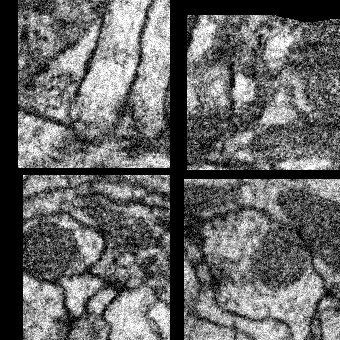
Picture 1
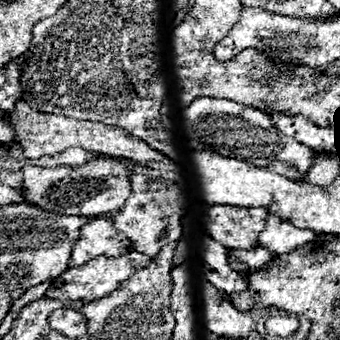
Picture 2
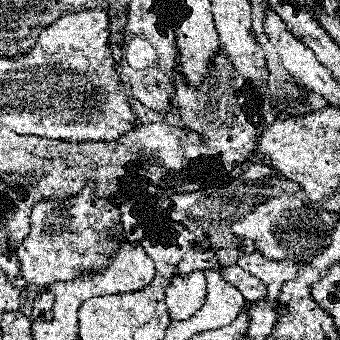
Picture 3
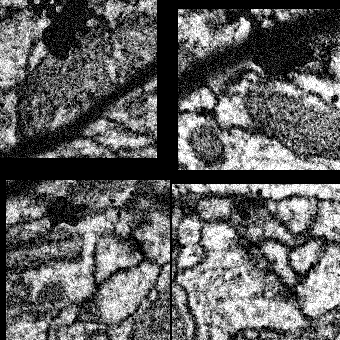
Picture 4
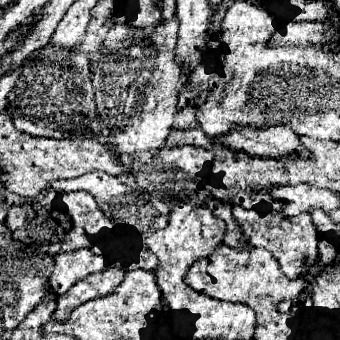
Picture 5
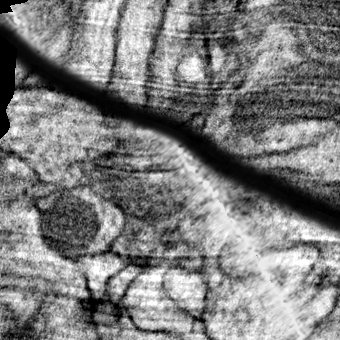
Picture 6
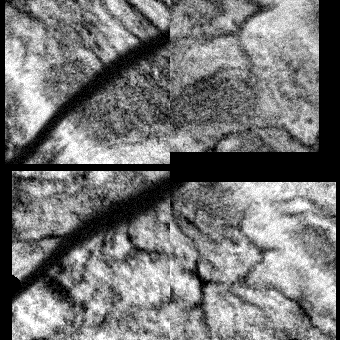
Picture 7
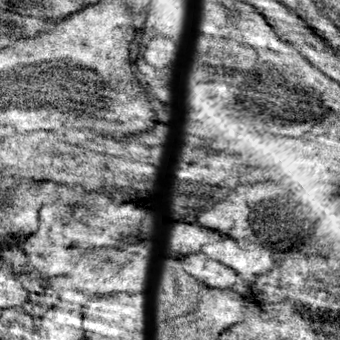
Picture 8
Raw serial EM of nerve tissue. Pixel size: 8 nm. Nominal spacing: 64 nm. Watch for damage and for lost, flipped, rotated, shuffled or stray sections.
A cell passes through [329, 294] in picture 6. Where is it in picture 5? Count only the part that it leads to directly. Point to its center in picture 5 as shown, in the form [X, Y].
[253, 277]

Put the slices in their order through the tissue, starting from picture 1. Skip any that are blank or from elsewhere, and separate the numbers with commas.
1, 6, 3, 8, 5, 7, 2, 4

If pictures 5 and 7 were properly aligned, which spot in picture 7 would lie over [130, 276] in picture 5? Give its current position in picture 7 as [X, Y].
[227, 287]

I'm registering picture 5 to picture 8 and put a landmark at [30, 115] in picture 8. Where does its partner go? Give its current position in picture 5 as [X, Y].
[315, 120]

